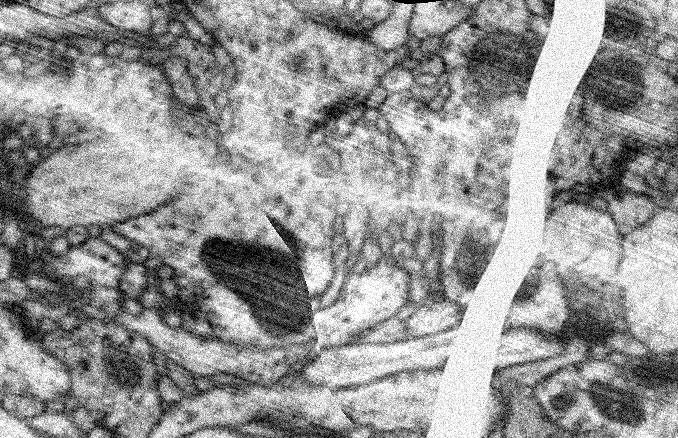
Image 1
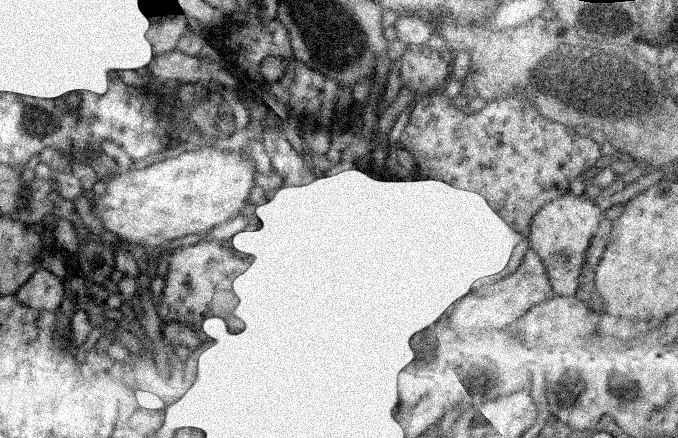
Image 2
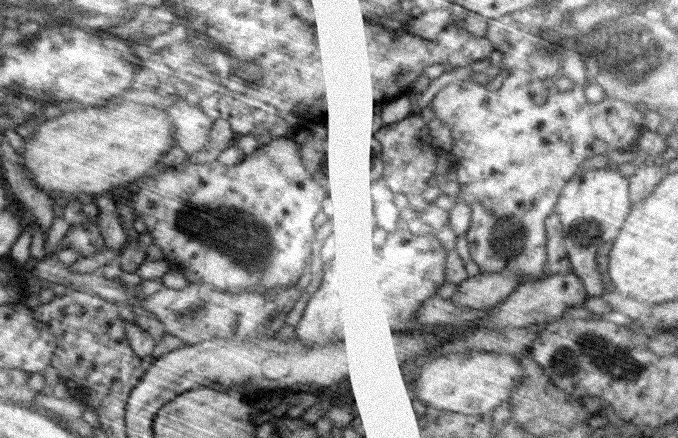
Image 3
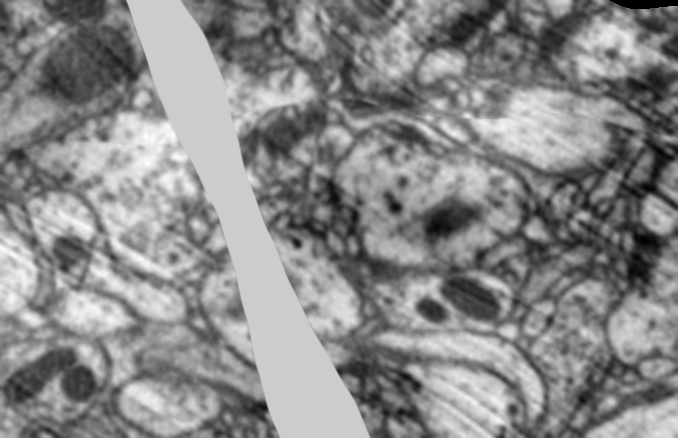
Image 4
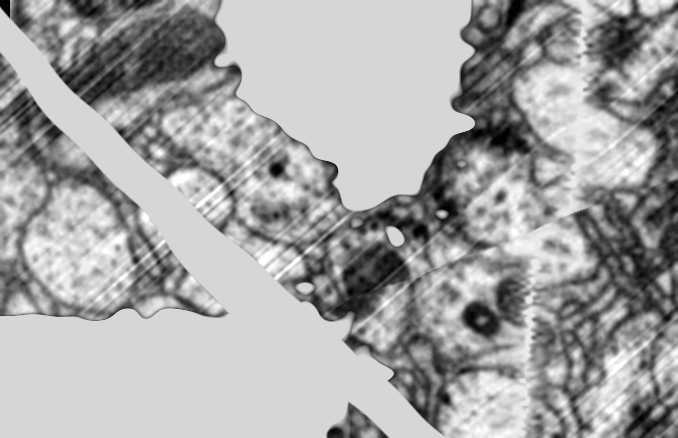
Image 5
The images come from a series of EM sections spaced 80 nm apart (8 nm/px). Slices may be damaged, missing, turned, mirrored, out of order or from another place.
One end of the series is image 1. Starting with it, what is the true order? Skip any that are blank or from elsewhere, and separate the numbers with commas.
1, 3, 4, 2, 5

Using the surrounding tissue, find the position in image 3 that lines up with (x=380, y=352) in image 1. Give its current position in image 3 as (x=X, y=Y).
(x=420, y=331)

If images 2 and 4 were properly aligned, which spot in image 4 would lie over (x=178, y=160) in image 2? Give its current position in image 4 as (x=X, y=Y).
(x=547, y=88)

